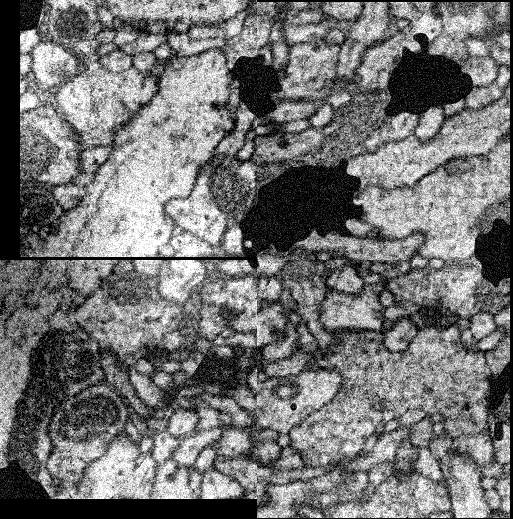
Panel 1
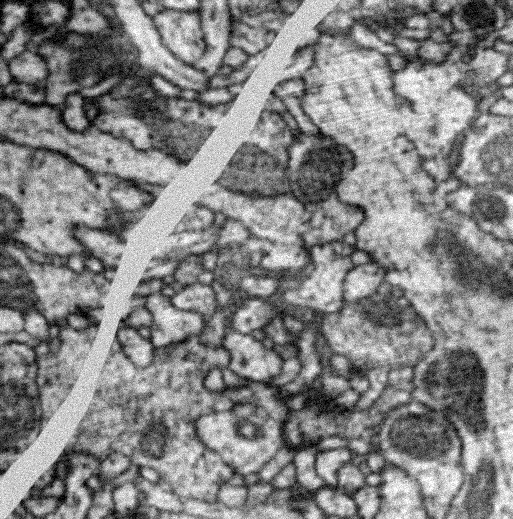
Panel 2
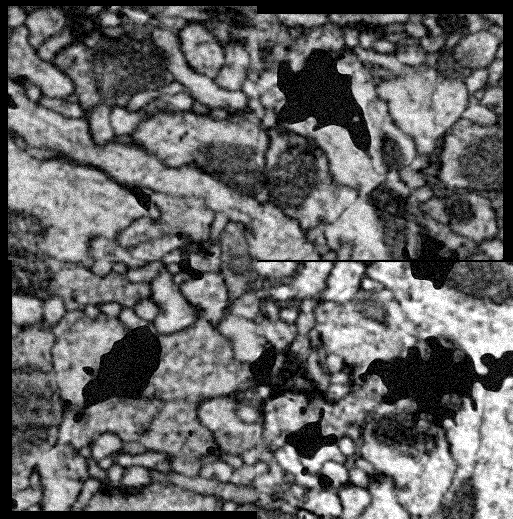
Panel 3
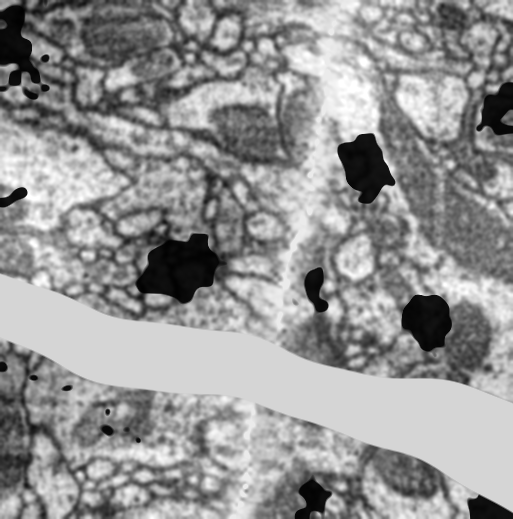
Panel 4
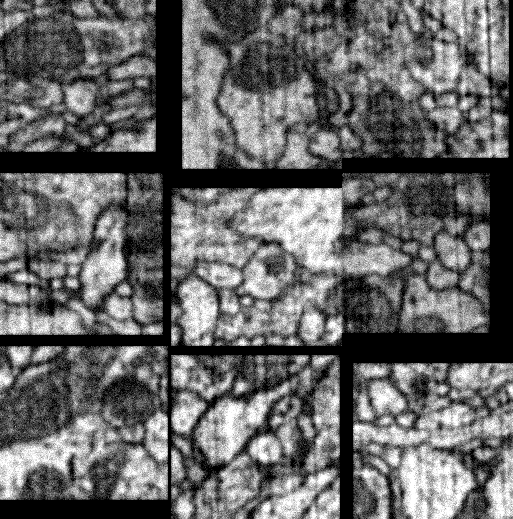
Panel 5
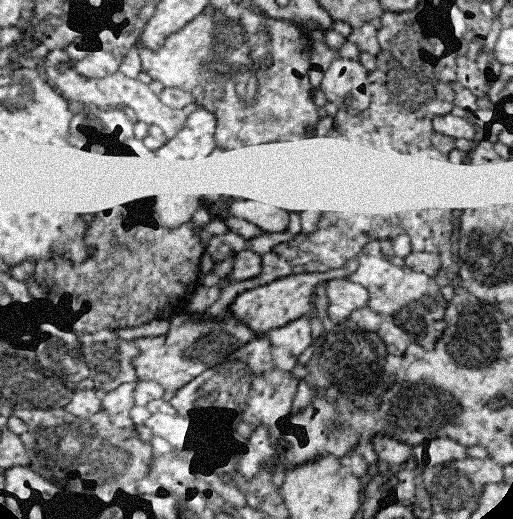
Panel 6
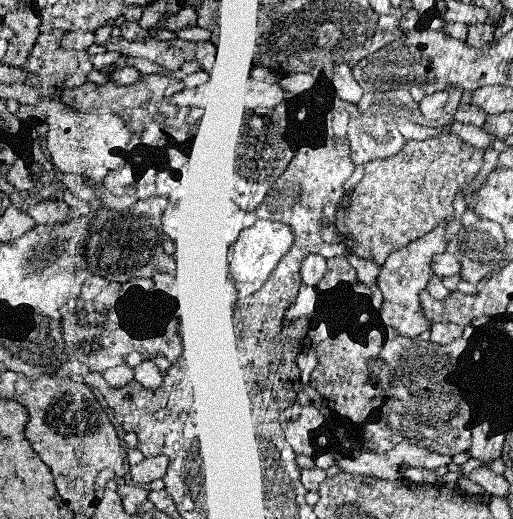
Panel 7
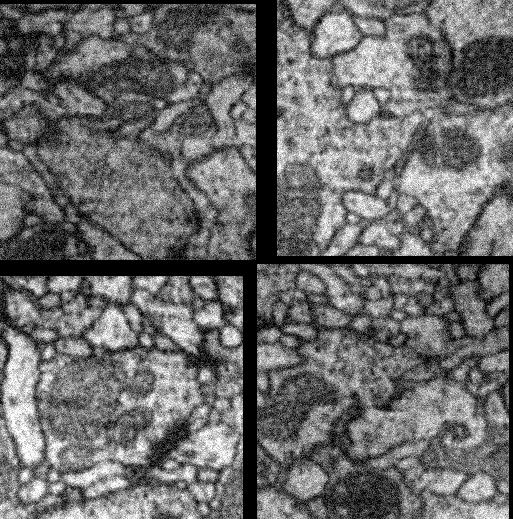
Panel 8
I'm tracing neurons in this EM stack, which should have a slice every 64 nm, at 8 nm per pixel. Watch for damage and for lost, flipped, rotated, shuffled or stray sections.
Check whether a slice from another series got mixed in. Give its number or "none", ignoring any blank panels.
none

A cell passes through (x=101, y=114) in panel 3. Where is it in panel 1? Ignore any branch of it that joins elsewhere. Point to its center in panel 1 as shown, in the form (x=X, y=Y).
(x=431, y=119)

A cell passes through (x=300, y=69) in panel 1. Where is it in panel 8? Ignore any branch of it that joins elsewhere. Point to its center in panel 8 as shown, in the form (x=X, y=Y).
(x=187, y=91)

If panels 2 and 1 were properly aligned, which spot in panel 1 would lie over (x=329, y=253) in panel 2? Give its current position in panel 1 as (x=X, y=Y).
(x=198, y=247)

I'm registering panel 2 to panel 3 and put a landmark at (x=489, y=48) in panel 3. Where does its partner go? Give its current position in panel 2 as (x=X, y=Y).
(x=496, y=64)

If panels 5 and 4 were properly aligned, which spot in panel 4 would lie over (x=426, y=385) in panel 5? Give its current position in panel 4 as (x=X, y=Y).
(x=441, y=17)

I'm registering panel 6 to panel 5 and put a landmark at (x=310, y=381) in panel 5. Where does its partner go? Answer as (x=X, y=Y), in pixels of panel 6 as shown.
(x=174, y=315)

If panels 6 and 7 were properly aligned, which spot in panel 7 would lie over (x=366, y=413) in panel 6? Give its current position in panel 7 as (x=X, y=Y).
(x=87, y=218)

